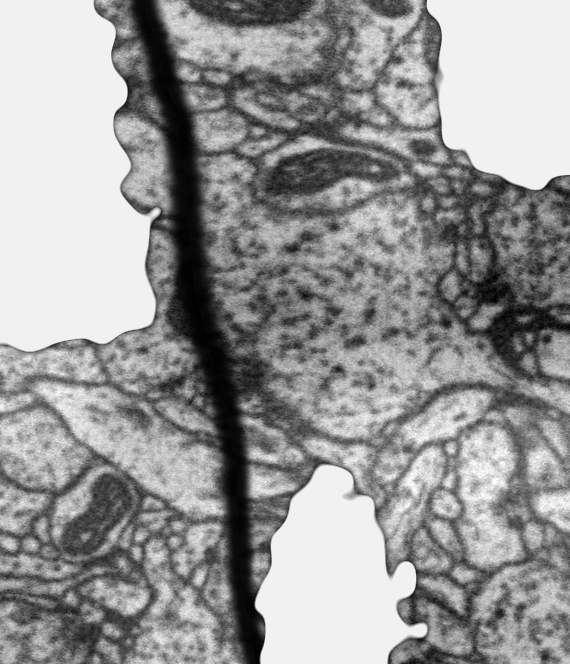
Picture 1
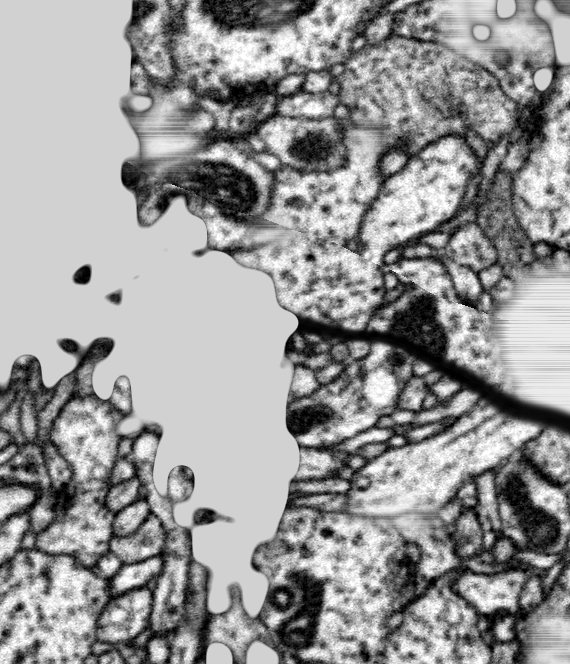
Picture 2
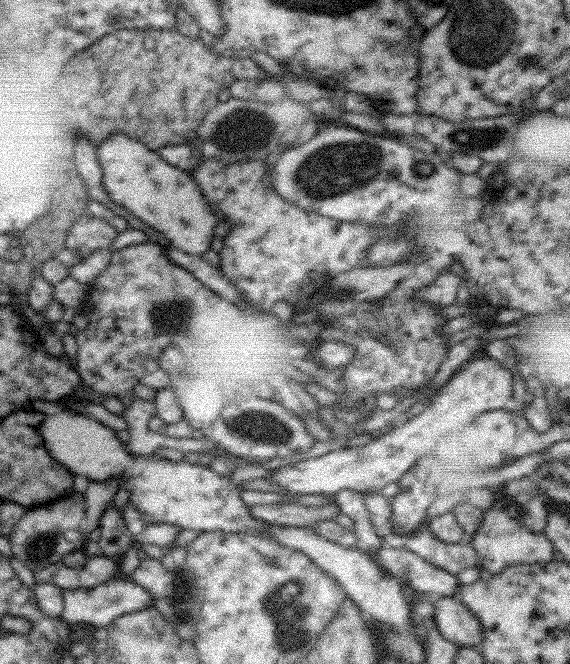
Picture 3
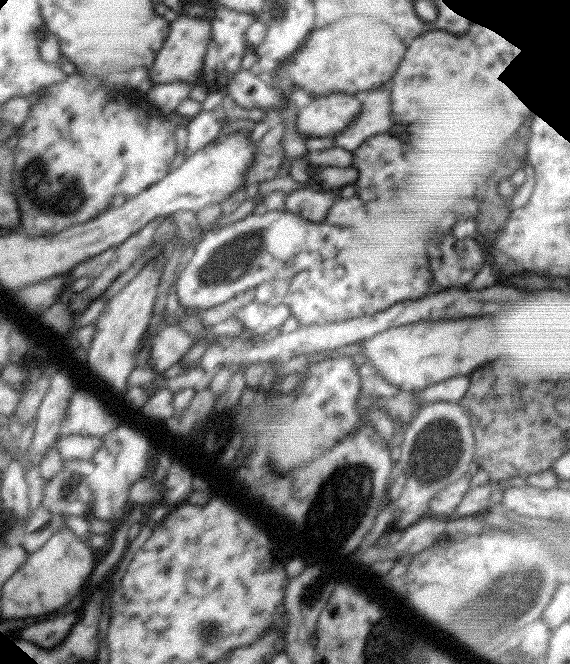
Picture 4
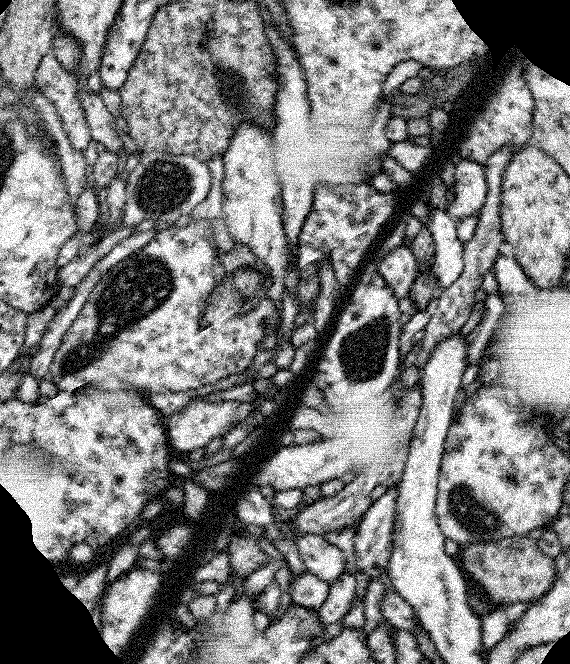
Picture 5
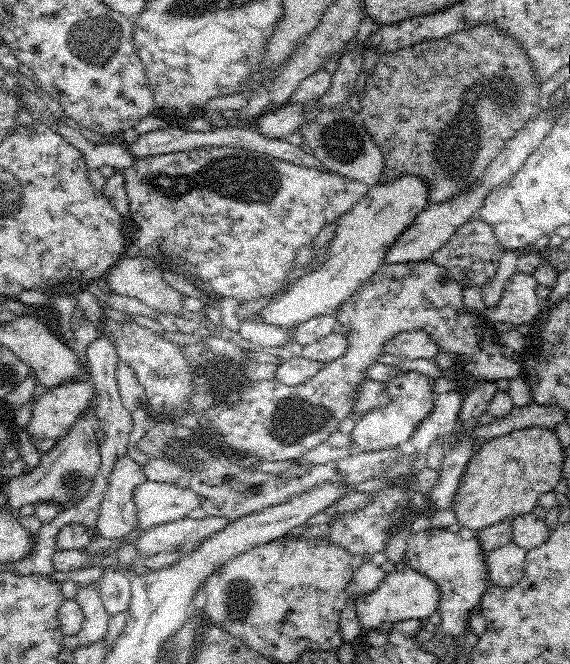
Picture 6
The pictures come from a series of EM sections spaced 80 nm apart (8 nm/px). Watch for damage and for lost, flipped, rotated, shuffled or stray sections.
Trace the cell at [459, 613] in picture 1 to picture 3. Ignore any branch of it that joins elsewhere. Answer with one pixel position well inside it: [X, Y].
[400, 563]

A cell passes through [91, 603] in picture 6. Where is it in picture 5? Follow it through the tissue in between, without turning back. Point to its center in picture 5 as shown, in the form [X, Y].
[409, 657]

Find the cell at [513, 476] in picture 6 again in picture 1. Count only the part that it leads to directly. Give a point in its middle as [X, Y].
[31, 448]

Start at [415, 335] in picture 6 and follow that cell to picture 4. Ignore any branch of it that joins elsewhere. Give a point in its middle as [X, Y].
[347, 212]

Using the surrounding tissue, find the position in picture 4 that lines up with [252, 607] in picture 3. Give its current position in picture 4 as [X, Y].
[88, 147]

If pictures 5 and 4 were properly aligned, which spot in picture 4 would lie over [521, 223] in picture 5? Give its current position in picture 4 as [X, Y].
[329, 81]

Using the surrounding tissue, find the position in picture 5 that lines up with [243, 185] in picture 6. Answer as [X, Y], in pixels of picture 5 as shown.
[142, 295]

